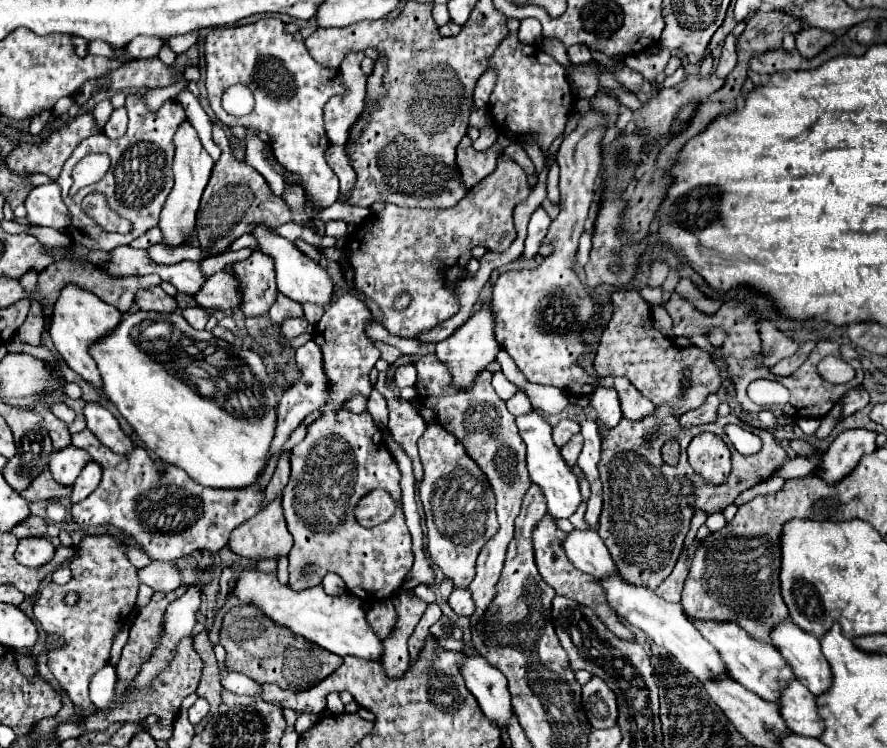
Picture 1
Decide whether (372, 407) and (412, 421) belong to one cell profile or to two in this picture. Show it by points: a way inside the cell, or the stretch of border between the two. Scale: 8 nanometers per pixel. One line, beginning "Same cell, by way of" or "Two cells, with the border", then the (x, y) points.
Two cells, with the border (374, 388), (377, 389), (379, 393), (381, 393), (381, 395), (387, 400), (388, 403), (389, 414), (387, 429)

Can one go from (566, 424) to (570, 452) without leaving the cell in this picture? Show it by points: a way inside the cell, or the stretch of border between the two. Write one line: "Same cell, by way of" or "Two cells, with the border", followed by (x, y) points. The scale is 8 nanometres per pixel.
Two cells, with the border (560, 448), (563, 448), (571, 440), (571, 437), (574, 437), (577, 433), (580, 432)

